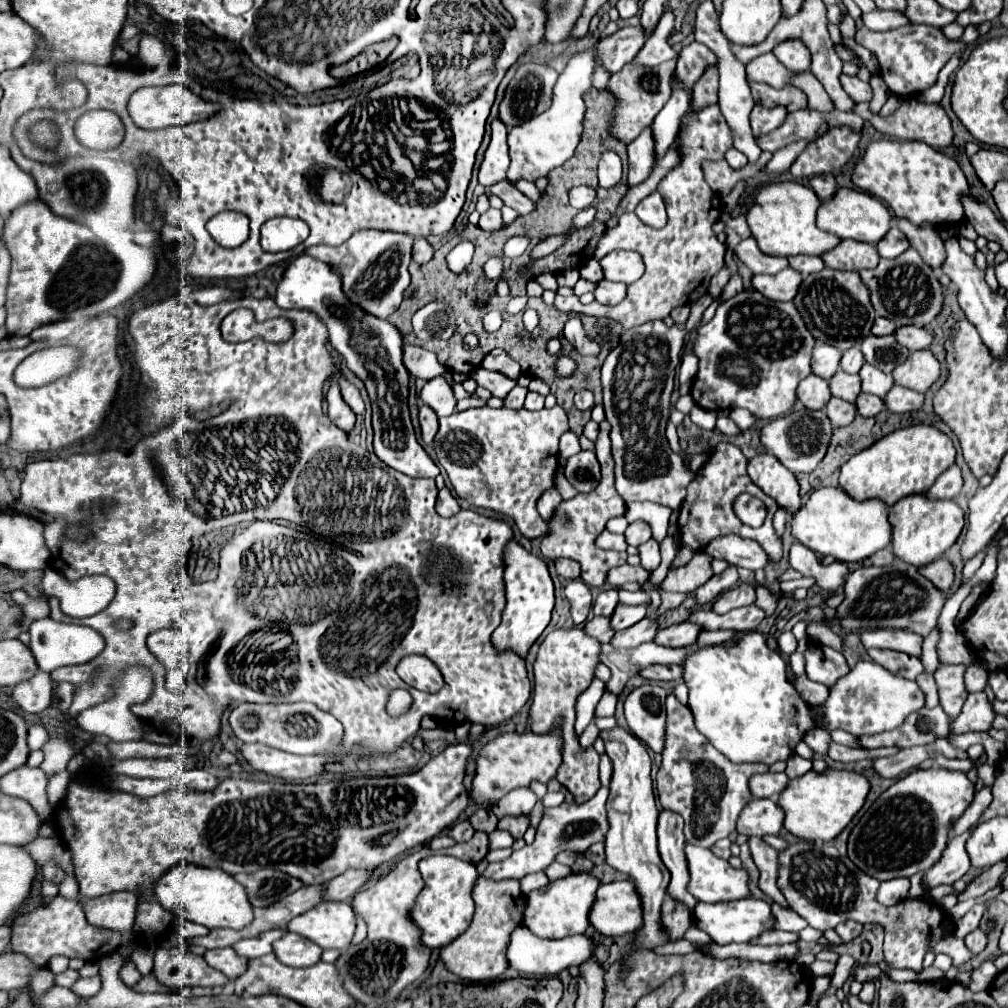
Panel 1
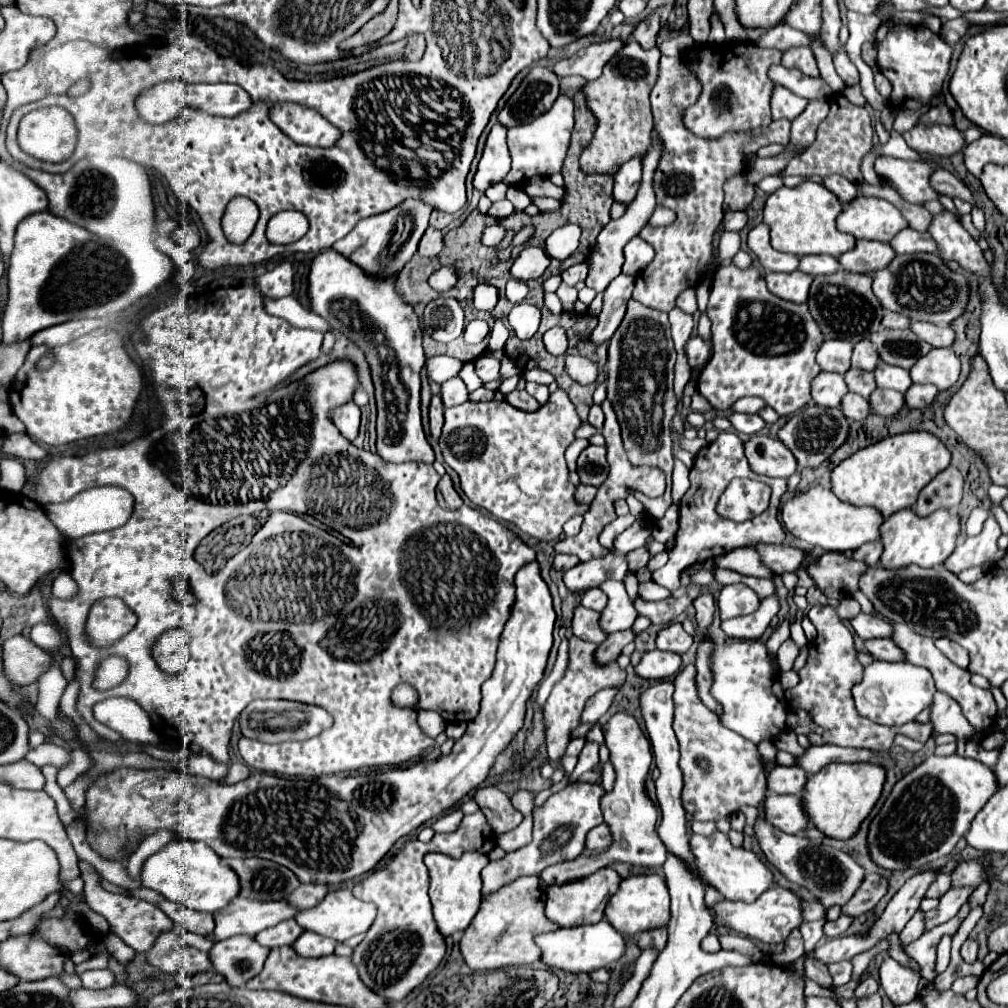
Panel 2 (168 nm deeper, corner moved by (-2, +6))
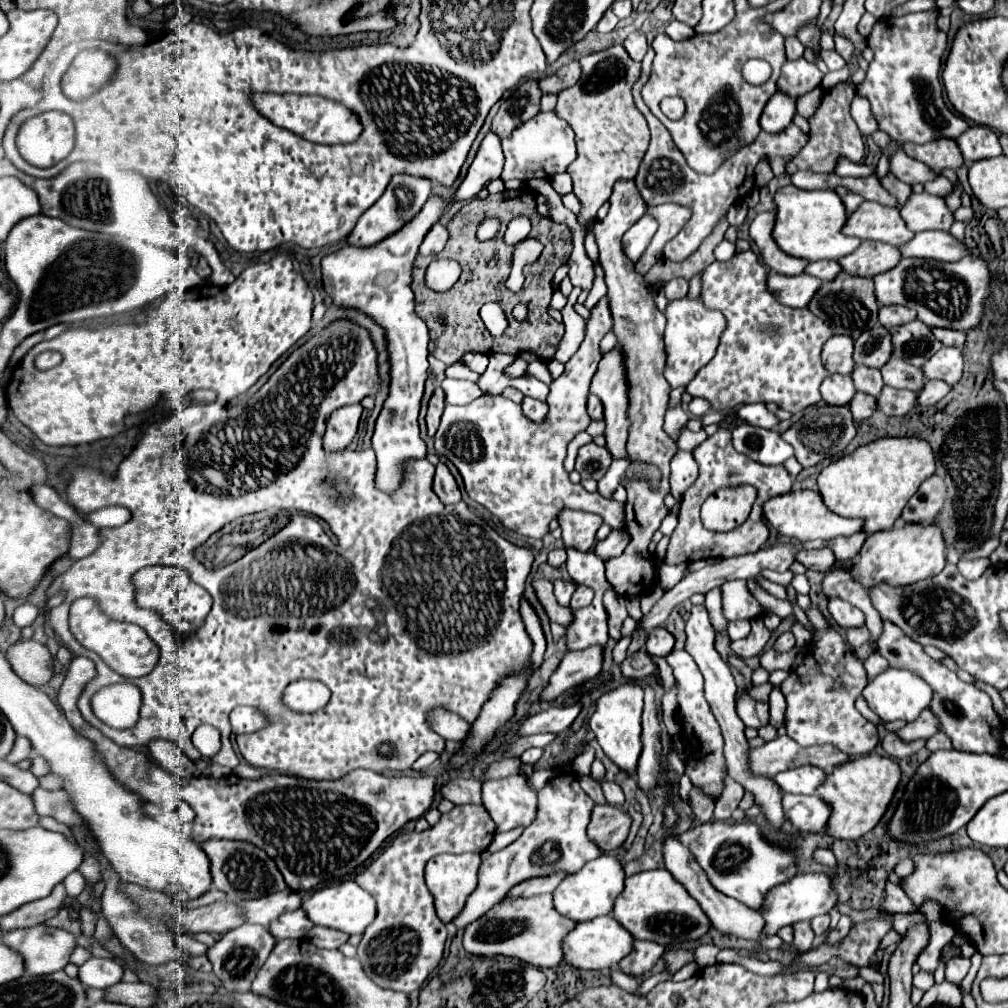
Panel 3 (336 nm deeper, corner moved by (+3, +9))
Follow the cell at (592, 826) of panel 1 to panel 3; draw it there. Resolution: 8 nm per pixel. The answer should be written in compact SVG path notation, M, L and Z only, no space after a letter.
M561 772L553 776L541 790L539 790L539 808L537 808L537 820L523 830L523 834L509 844L507 848L491 854L487 860L481 862L479 868L479 884L473 890L473 894L467 898L461 914L457 914L451 922L455 930L465 928L465 924L475 922L481 918L487 910L491 910L497 902L505 898L505 892L513 888L515 884L537 878L537 876L549 876L553 872L567 872L575 874L579 868L583 868L589 860L595 860L601 856L601 850L587 838L585 828L589 824L593 800L585 794L585 790L579 786L579 780L571 772Z

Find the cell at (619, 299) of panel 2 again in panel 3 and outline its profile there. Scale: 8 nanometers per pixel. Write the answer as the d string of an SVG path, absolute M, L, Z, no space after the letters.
M603 296L599 300L597 308L591 310L591 320L587 322L587 334L585 334L583 344L571 356L571 360L565 364L565 372L551 384L551 392L547 396L549 414L543 422L539 422L539 424L531 422L527 416L524 416L521 405L511 402L509 398L503 398L503 396L481 396L473 404L447 406L443 412L441 426L435 434L435 450L439 454L447 456L457 466L457 470L463 476L469 498L479 502L481 506L485 506L495 518L499 518L499 522L505 528L509 528L521 536L543 538L549 532L549 522L553 518L557 518L557 514L565 508L599 514L603 518L603 522L609 524L613 530L621 528L625 522L625 504L623 502L603 498L599 492L589 494L583 486L575 486L569 480L567 470L563 468L567 444L575 438L575 434L587 430L587 426L591 424L591 418L587 414L587 394L589 394L591 378L601 360L599 342L611 330L611 326L613 326L611 322L613 320L609 316L609 300L607 300L607 296Z

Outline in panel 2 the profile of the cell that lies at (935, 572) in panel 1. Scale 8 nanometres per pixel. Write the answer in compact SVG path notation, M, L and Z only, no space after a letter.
M990 515L984 523L984 529L978 537L968 537L962 545L954 549L954 553L944 561L944 569L958 575L960 571L976 565L984 565L990 559L996 559L996 541L1000 537L1000 527L996 519Z

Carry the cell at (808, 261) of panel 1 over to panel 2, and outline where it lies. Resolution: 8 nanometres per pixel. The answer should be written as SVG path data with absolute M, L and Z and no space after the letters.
M804 255L804 257L800 257L798 269L808 275L826 275L826 273L838 271L840 265L830 255Z

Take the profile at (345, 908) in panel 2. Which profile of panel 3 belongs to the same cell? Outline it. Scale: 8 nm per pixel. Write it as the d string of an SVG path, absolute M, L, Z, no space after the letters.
M353 880L315 890L311 896L307 896L301 902L301 908L307 912L309 920L313 920L315 924L327 926L327 928L337 928L337 930L349 932L349 934L363 934L365 928L375 920L375 912L377 912L373 896L369 892L365 892L363 888L359 888Z

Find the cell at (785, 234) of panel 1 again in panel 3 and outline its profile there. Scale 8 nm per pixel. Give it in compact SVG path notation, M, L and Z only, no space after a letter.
M795 186L779 188L775 194L777 202L777 222L773 230L775 242L783 252L809 262L815 260L839 260L857 250L861 240L849 238L841 232L847 212L841 198L833 190L799 190Z

